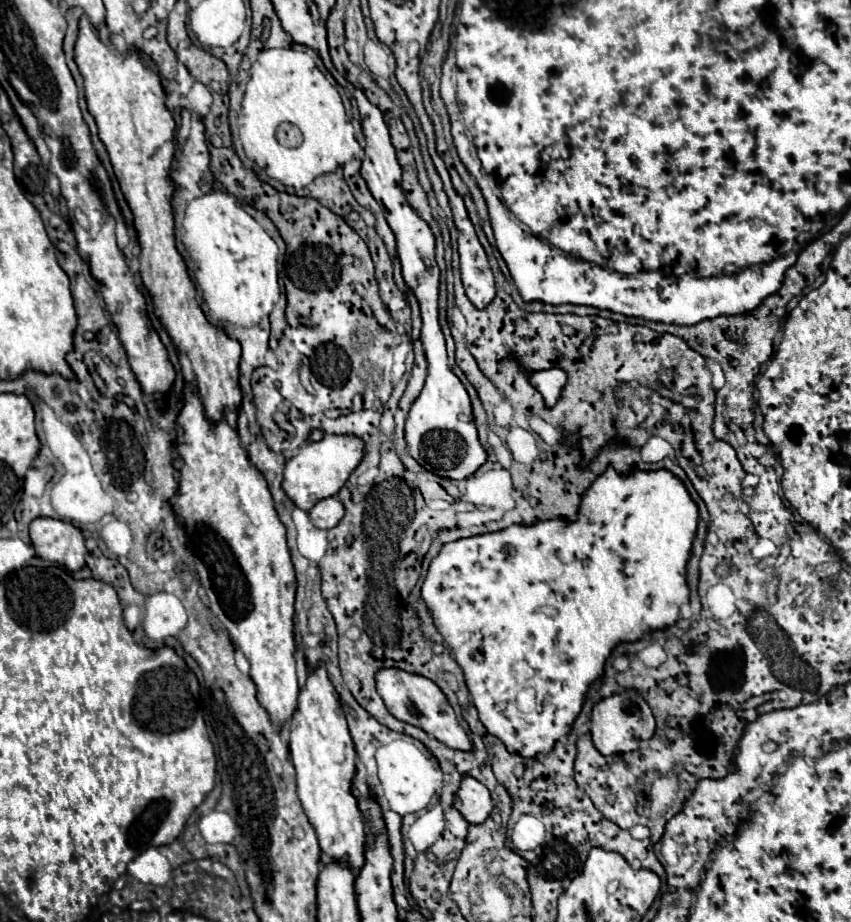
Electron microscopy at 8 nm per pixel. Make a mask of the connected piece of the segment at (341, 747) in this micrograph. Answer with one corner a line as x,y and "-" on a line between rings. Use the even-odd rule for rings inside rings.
318,662
314,670
308,670
306,684
300,688
298,708
290,718
290,754
298,776
298,796
316,830
320,848
330,858
346,858
350,866
358,870
364,864
366,832
358,802
350,794
356,752
340,708
340,698
328,680
324,662

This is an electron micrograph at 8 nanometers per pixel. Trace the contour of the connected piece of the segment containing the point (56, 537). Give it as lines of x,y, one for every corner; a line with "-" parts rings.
36,518
30,524
30,538
36,554
44,560
58,562
76,572
86,564
84,534
72,522
54,518

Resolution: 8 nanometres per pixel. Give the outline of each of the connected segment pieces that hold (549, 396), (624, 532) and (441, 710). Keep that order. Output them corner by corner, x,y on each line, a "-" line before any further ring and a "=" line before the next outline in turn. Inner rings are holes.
562,368
552,370
532,370
530,372
532,386
544,396
548,406
554,406
568,382
568,374
=
608,468
602,476
598,476
592,482
588,492
584,494
576,522
568,524
566,520
556,518
556,520
538,522
536,526
510,526
510,528
500,530
500,532
492,532
492,534
484,534
484,536
472,536
472,538
462,538
462,540
446,544
440,550
440,554
430,562
428,576
426,576
426,582
422,586
422,600
426,602
426,606
428,606
428,610
430,610
432,618
434,618
440,634
444,636
446,644
452,648
456,662
464,670
464,678
466,678
472,702
474,702
474,706
478,710
480,722
486,726
486,730
490,734
494,734
496,738
500,738
504,742
508,752
516,752
516,754
526,756
526,758
532,758
538,752
550,752
554,742
560,736
570,732
572,722
574,722
574,718
578,716
578,712
582,708
584,694
586,694
588,686
598,676
602,676
602,672
604,672
604,662
610,656
610,650
618,642
638,640
648,630
666,628
666,626
674,624
680,618
680,604
688,602
686,560
690,556
692,540
694,540
694,534
696,534
696,522
698,522
698,506
694,504
694,500
686,492
684,484
674,474
670,474
668,470
658,470
658,472
634,470
632,474
622,476
616,470
-
542,606
556,608
556,614
548,616
548,614
540,612
-
518,660
526,660
528,666
534,668
534,676
530,680
516,682
512,666
-
522,688
532,688
536,692
536,704
534,704
534,708
530,712
522,712
518,708
516,696
518,696
518,692
522,692
=
382,668
376,674
376,688
390,714
396,716
398,720
422,728
424,732
428,732
430,736
434,736
452,750
472,750
472,742
464,732
464,728
458,724
452,706
448,704
446,696
432,680
418,674
408,674
398,668

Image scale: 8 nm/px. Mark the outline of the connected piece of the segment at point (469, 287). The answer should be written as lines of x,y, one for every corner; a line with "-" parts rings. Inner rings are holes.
446,180
444,184
444,190
448,194
448,200
450,200
450,208
452,208
452,214
454,214
454,224
458,228
458,252
460,252
460,272
462,272
462,284
466,288
466,296
472,300
472,304
476,308
486,308
494,296
496,296
496,282
494,282
494,274
492,274
492,268
488,264
488,256
482,248
482,244
478,242
478,236
474,232
474,226
468,218
468,212
464,208
464,200
460,194
456,194
456,190
452,188
452,182

